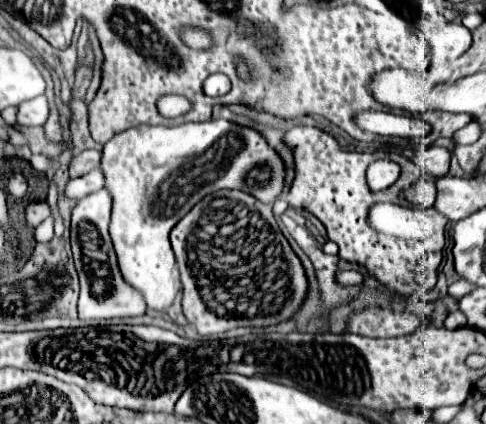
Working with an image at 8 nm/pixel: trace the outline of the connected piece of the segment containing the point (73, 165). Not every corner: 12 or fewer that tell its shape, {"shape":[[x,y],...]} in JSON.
{"shape":[[88,149],[70,161],[70,177],[82,177],[100,165],[100,151]]}

